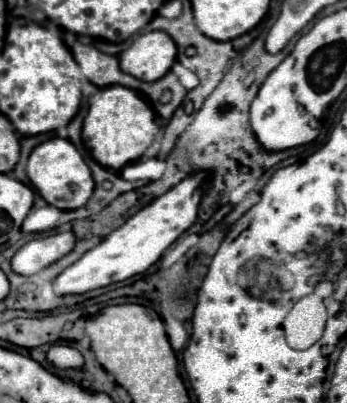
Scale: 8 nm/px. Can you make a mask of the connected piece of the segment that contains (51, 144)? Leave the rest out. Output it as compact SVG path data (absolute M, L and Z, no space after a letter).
M53 137L53 139L37 145L31 151L29 163L27 163L27 175L29 175L31 185L39 191L39 195L49 205L53 205L57 209L85 207L85 203L89 201L89 197L93 193L93 187L95 187L91 171L85 165L79 151L75 149L75 145L67 139L61 139L61 137Z

